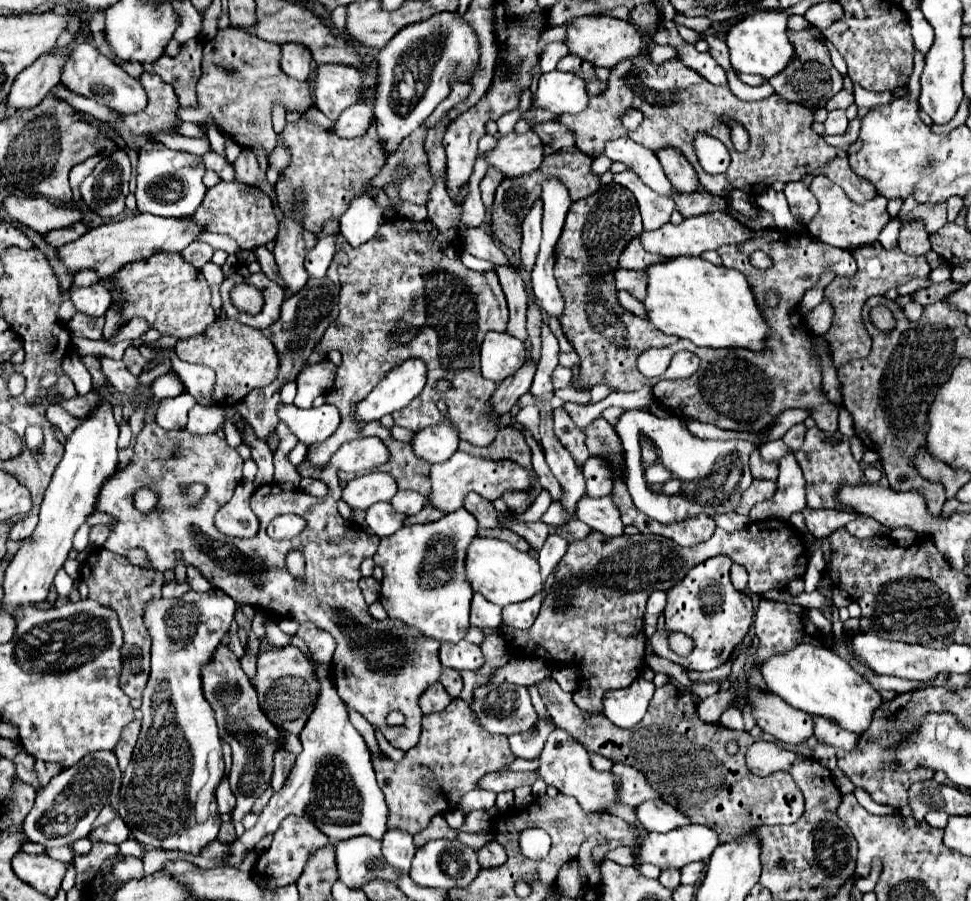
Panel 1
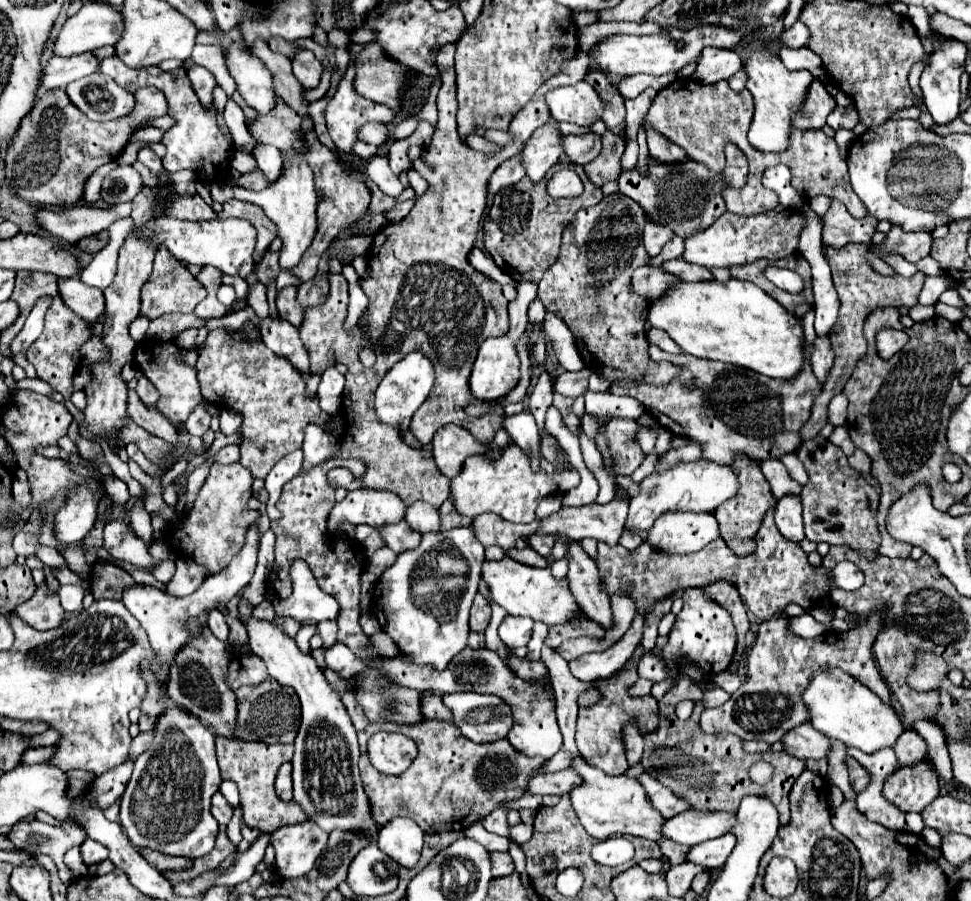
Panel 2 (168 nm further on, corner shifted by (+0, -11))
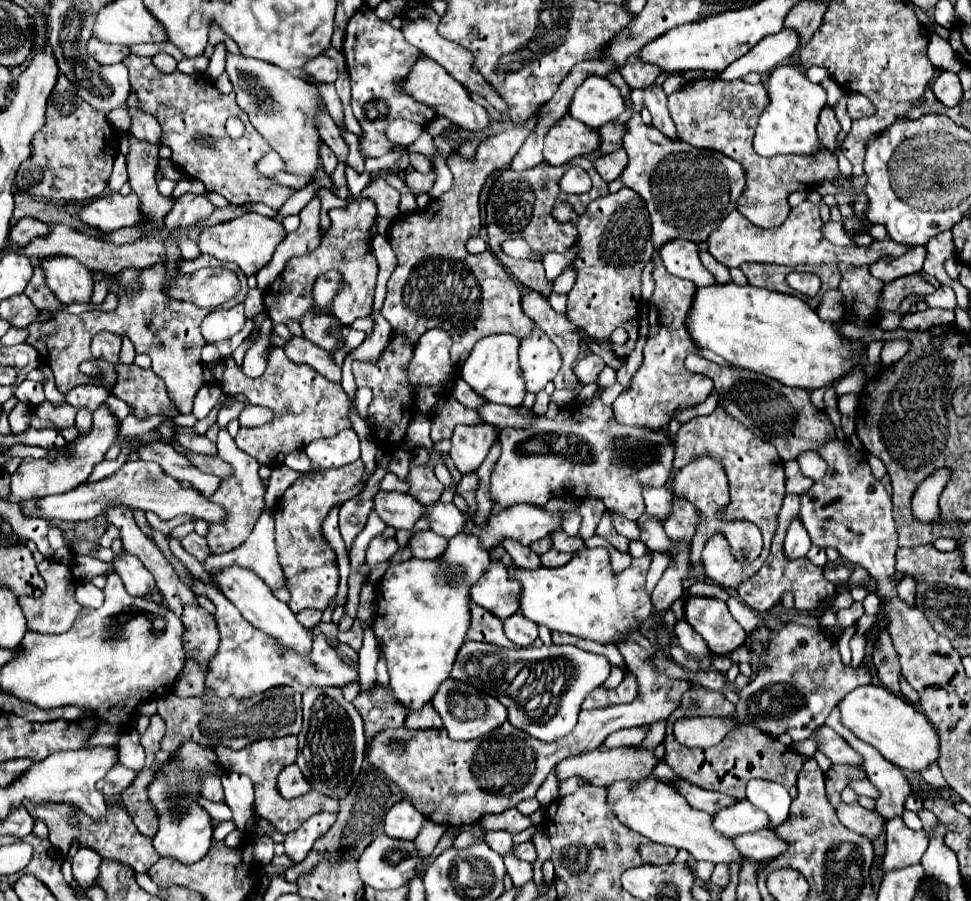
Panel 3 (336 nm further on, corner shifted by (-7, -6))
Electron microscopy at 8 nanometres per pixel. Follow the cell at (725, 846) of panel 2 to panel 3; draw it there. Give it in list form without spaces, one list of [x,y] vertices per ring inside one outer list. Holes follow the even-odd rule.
[[[774,830],[740,834],[734,840],[736,840],[736,848],[740,848],[740,854],[744,858],[752,858],[756,862],[774,860],[776,856],[780,856],[788,850],[788,844]]]

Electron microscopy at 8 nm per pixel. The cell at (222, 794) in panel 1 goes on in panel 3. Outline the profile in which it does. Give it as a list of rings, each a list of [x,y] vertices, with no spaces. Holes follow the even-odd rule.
[[[202,774],[198,792],[200,792],[200,796],[204,796],[212,802],[222,802],[224,792],[222,792],[222,784],[220,784],[220,774]]]

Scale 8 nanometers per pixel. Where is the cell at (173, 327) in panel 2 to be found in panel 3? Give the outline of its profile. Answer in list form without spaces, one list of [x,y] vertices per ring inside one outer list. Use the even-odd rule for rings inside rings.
[[[313,182],[305,188],[296,191],[280,208],[279,214],[275,220],[282,223],[285,217],[289,215],[298,215],[300,210],[314,197],[315,189],[315,182]]]

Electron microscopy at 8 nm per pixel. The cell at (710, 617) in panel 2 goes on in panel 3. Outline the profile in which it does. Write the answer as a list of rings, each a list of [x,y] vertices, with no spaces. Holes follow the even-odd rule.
[[[688,596],[684,602],[684,618],[716,656],[736,650],[746,640],[744,628],[732,618],[726,602],[722,600]]]

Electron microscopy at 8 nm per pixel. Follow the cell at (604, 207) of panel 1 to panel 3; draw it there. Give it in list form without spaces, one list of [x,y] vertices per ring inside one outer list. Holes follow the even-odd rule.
[[[622,188],[616,194],[596,198],[584,216],[576,216],[578,242],[582,252],[574,260],[578,266],[578,278],[568,292],[566,316],[572,324],[578,324],[588,336],[602,340],[610,338],[614,328],[626,328],[628,342],[612,346],[618,356],[628,356],[638,340],[640,320],[640,274],[644,264],[652,258],[654,246],[650,238],[650,216],[644,200],[630,188]]]

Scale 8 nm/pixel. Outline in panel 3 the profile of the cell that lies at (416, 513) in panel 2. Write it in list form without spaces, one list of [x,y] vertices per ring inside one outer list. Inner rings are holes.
[[[436,502],[430,508],[430,530],[444,538],[452,538],[460,534],[466,526],[466,520],[468,520],[466,514],[462,514],[454,504]]]

